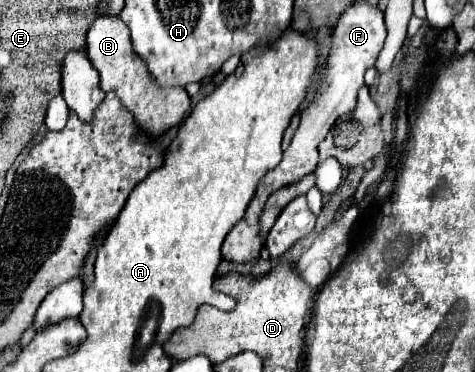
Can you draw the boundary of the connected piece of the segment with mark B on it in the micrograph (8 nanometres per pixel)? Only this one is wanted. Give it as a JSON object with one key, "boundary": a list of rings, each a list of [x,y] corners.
{"boundary":[[[98,17],[88,31],[88,59],[100,73],[100,87],[104,93],[114,91],[122,105],[132,113],[134,123],[148,135],[162,135],[174,125],[180,125],[190,111],[190,97],[184,87],[160,89],[152,81],[144,61],[136,55],[130,43],[130,29],[120,21],[120,17]]]}

